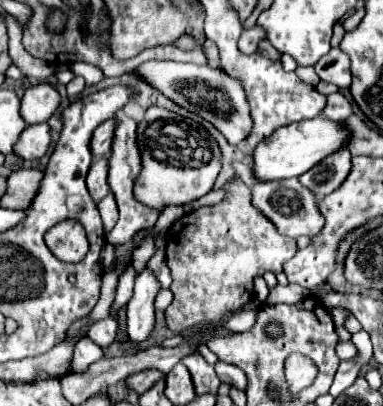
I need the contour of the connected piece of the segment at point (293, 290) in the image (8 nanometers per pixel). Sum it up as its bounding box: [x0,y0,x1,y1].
[267,283,308,305]

